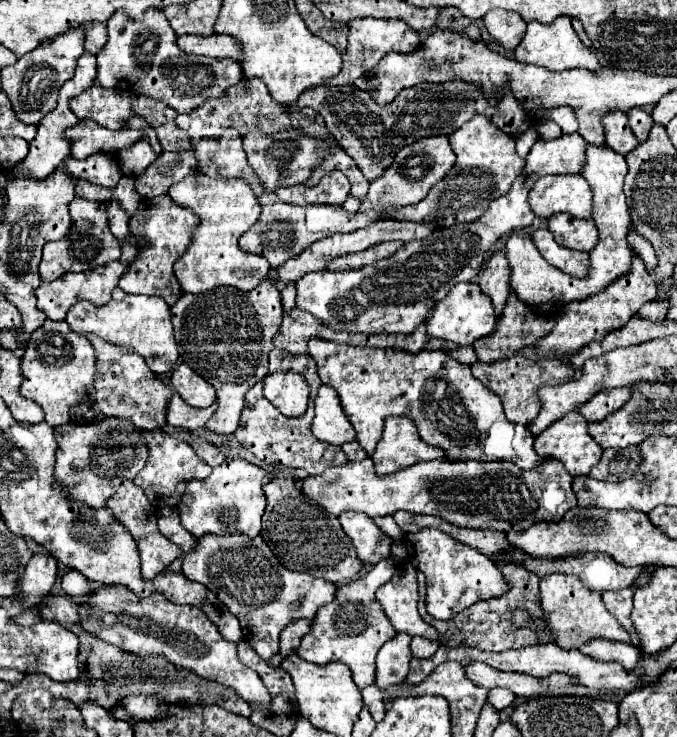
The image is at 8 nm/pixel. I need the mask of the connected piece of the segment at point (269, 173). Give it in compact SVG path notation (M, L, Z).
M286 128L284 132L276 132L276 136L264 136L260 130L256 130L244 136L242 142L244 142L244 152L248 156L248 164L254 168L254 172L268 190L276 190L278 186L300 184L308 180L316 170L316 164L320 164L320 160L328 156L328 150L332 146L328 138L310 136L302 128Z

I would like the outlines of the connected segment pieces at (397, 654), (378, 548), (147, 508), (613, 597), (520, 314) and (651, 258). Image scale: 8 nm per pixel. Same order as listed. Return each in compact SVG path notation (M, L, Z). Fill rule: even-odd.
M396 634L388 640L376 658L376 684L384 690L388 684L398 684L408 674L408 662L412 660L410 654L410 636Z
M342 512L338 518L346 536L352 540L358 558L364 564L372 566L384 558L390 558L390 548L394 540L386 536L370 516L358 512Z
M124 480L120 484L120 488L116 490L114 496L110 496L106 500L106 508L112 510L114 518L132 534L132 538L136 540L138 552L140 552L140 562L142 562L142 578L144 580L152 580L156 578L172 560L176 560L180 556L180 548L176 548L176 544L172 544L166 536L160 534L160 530L156 528L156 514L152 514L152 504L148 502L148 498L144 496L144 490L140 486L136 486L132 480Z
M622 588L622 590L614 590L614 592L604 592L602 594L602 600L606 604L606 608L618 618L618 622L628 628L630 636L632 636L632 644L640 644L638 642L638 636L634 632L634 626L632 626L632 620L630 620L630 612L632 612L632 594L634 594L634 588Z
M510 294L504 312L498 320L498 330L494 330L490 336L476 340L476 350L474 346L456 346L456 348L442 348L442 352L448 352L448 356L454 356L456 360L464 362L464 364L474 364L476 360L480 362L496 362L496 360L504 360L514 356L520 348L534 344L536 340L540 340L542 336L546 336L550 330L554 328L554 318L544 318L536 312L532 312L532 308L528 308L526 304L522 304L516 294ZM478 354L478 356L476 356Z
M630 226L628 242L630 242L632 250L642 258L642 262L644 262L646 268L648 268L648 272L654 272L654 270L656 270L656 264L658 264L658 260L656 260L656 252L654 252L652 244L650 244L648 240L644 240L644 236L640 236L640 234L636 232L634 226Z

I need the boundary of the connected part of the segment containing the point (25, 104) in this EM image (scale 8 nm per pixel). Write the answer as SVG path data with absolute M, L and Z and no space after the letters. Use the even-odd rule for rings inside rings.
M74 28L50 42L40 44L34 52L18 58L16 64L2 68L2 90L8 94L12 108L24 124L38 124L50 110L56 108L58 90L66 80L74 76L74 66L84 52L84 32Z

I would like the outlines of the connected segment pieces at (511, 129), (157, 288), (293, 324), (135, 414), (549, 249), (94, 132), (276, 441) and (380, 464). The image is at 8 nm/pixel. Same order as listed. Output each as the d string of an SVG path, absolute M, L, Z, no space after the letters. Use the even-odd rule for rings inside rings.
M450 80L444 84L418 84L416 88L408 88L396 96L392 104L380 106L372 100L370 92L360 88L346 86L312 86L308 88L292 108L314 108L326 122L328 132L340 142L346 154L356 162L362 174L368 180L378 178L392 162L400 148L414 144L424 136L452 134L464 122L468 122L476 114L486 114L494 120L494 124L510 136L520 136L528 128L526 112L516 104L512 92L504 92L504 96L492 106L490 100L484 98L484 92L476 88L476 84L468 84L464 80Z
M168 194L156 196L152 200L142 200L136 214L130 218L130 234L144 240L136 260L128 266L128 270L120 278L120 288L126 294L148 294L162 296L170 306L182 296L178 280L174 278L172 266L178 256L188 248L194 226L198 224L198 216L186 208L180 208L172 202Z
M294 306L284 314L284 322L274 336L274 346L280 350L286 350L290 354L308 354L308 340L312 338L324 338L332 340L338 344L350 344L350 346L360 346L360 334L354 332L334 332L328 326L324 326L320 320L316 320L310 312L300 310Z
M86 336L98 354L98 378L96 378L96 408L106 416L128 418L136 428L162 428L166 424L164 412L172 390L152 374L142 356L124 352L118 344L106 344L100 336Z
M534 230L532 242L540 250L540 254L546 258L546 262L564 270L566 274L572 274L578 278L578 276L584 276L588 272L588 264L590 264L588 254L578 252L578 250L570 250L570 248L562 248L554 240L550 230Z
M80 120L64 132L70 140L70 154L74 158L88 158L96 152L110 154L130 148L144 134L144 130L122 129L117 131L100 128L94 120Z
M250 390L252 396L262 398L262 404L258 400L258 404L248 404L242 410L242 418L240 418L240 426L238 426L238 438L244 438L242 444L244 448L248 448L258 460L272 464L276 468L304 468L308 474L320 474L330 466L344 466L348 462L348 458L344 456L344 450L340 446L330 446L324 444L320 440L316 440L310 432L310 420L314 416L314 406L312 402L308 404L308 410L302 414L302 418L288 418L284 414L280 414L278 408L274 408L274 404L264 398L262 390Z
M390 416L384 422L384 434L370 456L380 476L398 472L422 460L444 458L440 448L434 448L420 440L418 428L408 416Z

